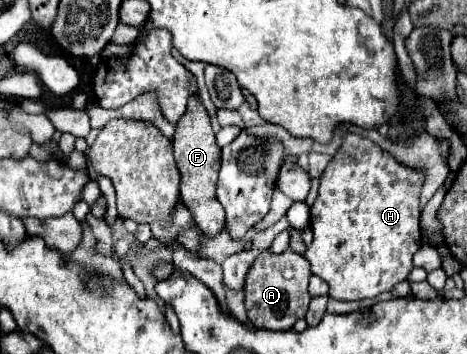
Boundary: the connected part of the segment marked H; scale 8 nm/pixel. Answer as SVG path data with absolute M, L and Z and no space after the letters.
M347 133L343 147L327 165L319 197L311 207L313 243L307 245L305 259L311 263L311 273L319 275L329 285L333 299L367 299L391 291L397 283L405 281L413 269L413 253L421 247L419 227L419 191L425 175L397 163L389 153L381 151L373 141Z

